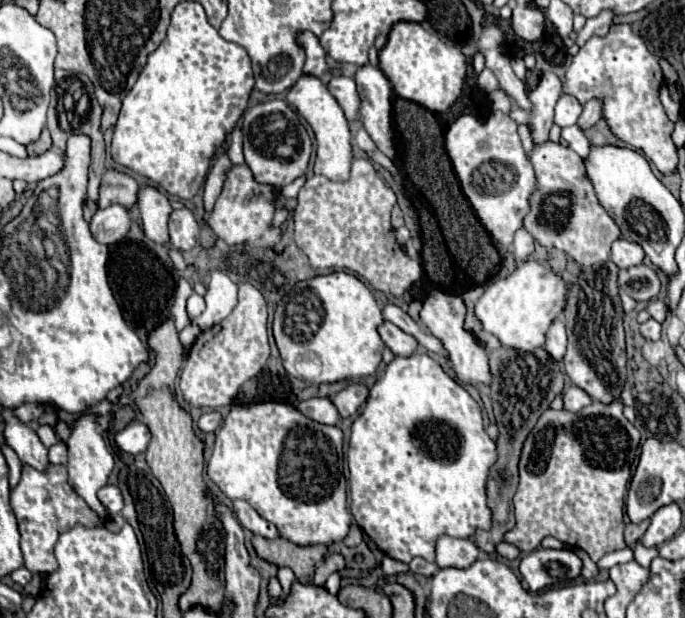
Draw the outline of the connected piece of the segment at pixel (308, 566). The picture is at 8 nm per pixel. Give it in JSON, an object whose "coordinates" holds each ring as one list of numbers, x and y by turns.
{"coordinates":[[254,536,252,544,260,558,264,558,276,566,292,568,300,582,312,582,316,562,322,560,328,552,328,546,294,546,294,542,290,542,282,536,278,536,274,540]]}

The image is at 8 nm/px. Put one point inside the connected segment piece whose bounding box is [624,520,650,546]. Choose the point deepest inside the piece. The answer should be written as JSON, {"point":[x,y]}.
{"point":[633,533]}

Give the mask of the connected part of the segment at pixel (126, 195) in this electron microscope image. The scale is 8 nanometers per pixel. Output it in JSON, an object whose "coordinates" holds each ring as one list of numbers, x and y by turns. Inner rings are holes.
{"coordinates":[[110,168,102,176,98,208,106,208,110,204,122,204,130,208,132,204,136,204,136,192,138,192,138,182,132,176]]}

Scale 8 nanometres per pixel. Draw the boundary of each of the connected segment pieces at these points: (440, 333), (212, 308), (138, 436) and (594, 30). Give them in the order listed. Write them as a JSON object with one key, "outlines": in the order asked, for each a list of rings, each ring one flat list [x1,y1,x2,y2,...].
{"outlines":[[[434,288,428,298,424,300,424,308,420,312,422,322,430,328,430,332,444,342,444,348,450,354,450,364,456,372,456,376,468,384,490,384,490,370,488,370,488,356,482,344,476,340,472,332,464,328,464,318,466,318,466,306,464,300,458,294,450,294,444,290]],[[214,270,210,274,208,282,208,292,204,296,206,300,206,310,204,314,196,320,200,328,210,328,230,316,230,310,238,304,238,286,222,272]],[[132,420,122,432,116,434,116,444,120,450,124,450,128,454,138,454,148,448,150,438,152,438,152,434,150,434,148,426,144,422]],[[602,10,602,14,598,14,594,18,588,18,588,22,580,30,576,42,582,46,590,36,606,36,612,20,614,20,614,14,610,14,610,10]]]}

